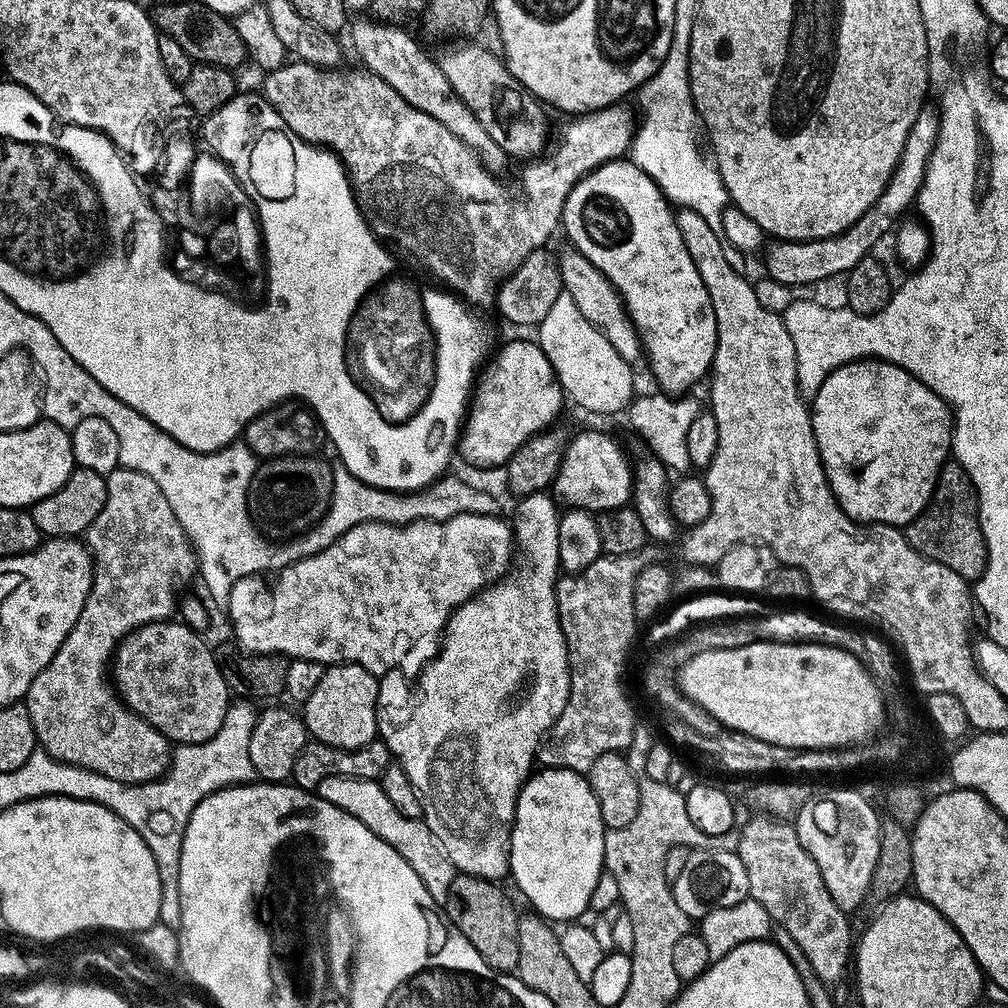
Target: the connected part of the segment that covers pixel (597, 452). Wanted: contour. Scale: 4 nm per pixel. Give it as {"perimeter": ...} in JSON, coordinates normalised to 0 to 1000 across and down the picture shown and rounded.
{"perimeter":[[[575,429],[564,436],[546,488],[563,506],[579,505],[586,510],[610,508],[626,497],[627,466],[625,452],[623,456],[609,434],[599,429]]]}

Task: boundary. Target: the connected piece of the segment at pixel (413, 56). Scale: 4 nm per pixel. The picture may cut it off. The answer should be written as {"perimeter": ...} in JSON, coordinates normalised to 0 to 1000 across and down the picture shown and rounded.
{"perimeter":[[[350,19],[347,24],[349,48],[357,55],[357,60],[361,63],[358,64],[369,74],[379,77],[383,85],[395,89],[395,93],[399,93],[399,97],[403,97],[407,105],[419,109],[419,113],[427,113],[427,117],[438,121],[438,125],[442,125],[446,133],[458,137],[458,141],[462,141],[462,145],[472,151],[481,167],[493,169],[492,167],[498,166],[500,162],[505,162],[504,152],[498,149],[498,145],[494,145],[494,141],[490,141],[490,137],[486,137],[486,133],[482,133],[478,121],[470,117],[466,105],[462,105],[462,101],[458,101],[458,97],[450,93],[450,85],[442,81],[442,73],[438,73],[436,63],[421,53],[420,46],[392,23],[364,19]]]}

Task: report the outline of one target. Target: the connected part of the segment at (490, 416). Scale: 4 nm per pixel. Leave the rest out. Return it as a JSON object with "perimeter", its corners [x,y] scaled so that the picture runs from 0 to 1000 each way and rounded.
{"perimeter":[[[508,337],[500,342],[490,361],[479,371],[478,377],[471,382],[467,405],[461,416],[454,438],[454,450],[459,456],[474,464],[488,462],[499,463],[506,453],[528,433],[543,428],[551,417],[560,400],[560,390],[555,381],[550,365],[533,338]]]}

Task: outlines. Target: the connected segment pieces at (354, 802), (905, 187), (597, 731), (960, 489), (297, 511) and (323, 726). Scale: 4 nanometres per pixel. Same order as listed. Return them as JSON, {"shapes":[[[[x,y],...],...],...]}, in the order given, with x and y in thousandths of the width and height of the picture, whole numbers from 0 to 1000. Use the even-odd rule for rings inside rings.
{"shapes":[[[[328,770],[319,774],[315,789],[323,796],[327,796],[327,800],[335,800],[335,804],[351,808],[351,812],[355,812],[355,815],[359,815],[363,823],[371,823],[371,827],[375,827],[379,835],[391,839],[391,843],[395,843],[395,847],[399,847],[399,851],[407,855],[411,867],[419,871],[419,879],[423,879],[427,891],[431,891],[433,897],[439,899],[442,887],[446,887],[446,875],[450,875],[454,866],[450,855],[446,855],[438,835],[435,835],[435,831],[420,813],[403,812],[403,808],[398,808],[388,798],[387,792],[383,792],[379,780],[372,774],[360,774],[350,770]]],[[[919,105],[912,111],[903,133],[900,134],[895,153],[892,155],[892,163],[883,181],[880,182],[879,188],[875,188],[871,200],[867,200],[867,204],[863,204],[863,208],[859,208],[859,212],[855,212],[855,216],[851,216],[847,224],[843,224],[830,234],[824,234],[818,238],[770,238],[763,241],[757,251],[760,274],[781,284],[813,282],[824,274],[836,275],[847,264],[851,264],[857,256],[866,253],[870,249],[869,241],[881,229],[882,233],[890,225],[895,216],[893,214],[901,206],[906,205],[912,194],[923,153],[926,152],[927,145],[930,143],[932,128],[932,114],[927,109],[925,111],[924,106]]],[[[595,551],[583,563],[571,570],[557,570],[552,577],[552,600],[556,624],[563,642],[563,663],[567,666],[567,680],[562,700],[553,712],[548,725],[537,737],[534,754],[542,762],[561,762],[581,768],[597,748],[618,747],[625,740],[633,720],[631,706],[619,684],[619,662],[623,646],[631,635],[633,616],[629,605],[630,575],[634,573],[637,557],[634,551]]],[[[938,459],[929,476],[929,485],[925,487],[923,498],[915,510],[911,510],[911,514],[899,521],[899,531],[907,547],[946,565],[946,569],[958,577],[967,576],[974,570],[980,544],[974,534],[972,515],[968,513],[968,486],[954,461]]],[[[316,451],[277,452],[274,456],[261,457],[250,471],[250,480],[246,484],[246,507],[250,509],[253,519],[263,533],[274,538],[285,538],[297,534],[308,527],[329,503],[330,461],[316,456]]],[[[354,659],[322,662],[315,681],[300,698],[302,719],[311,735],[332,742],[358,742],[374,733],[373,697],[376,674]]]]}

